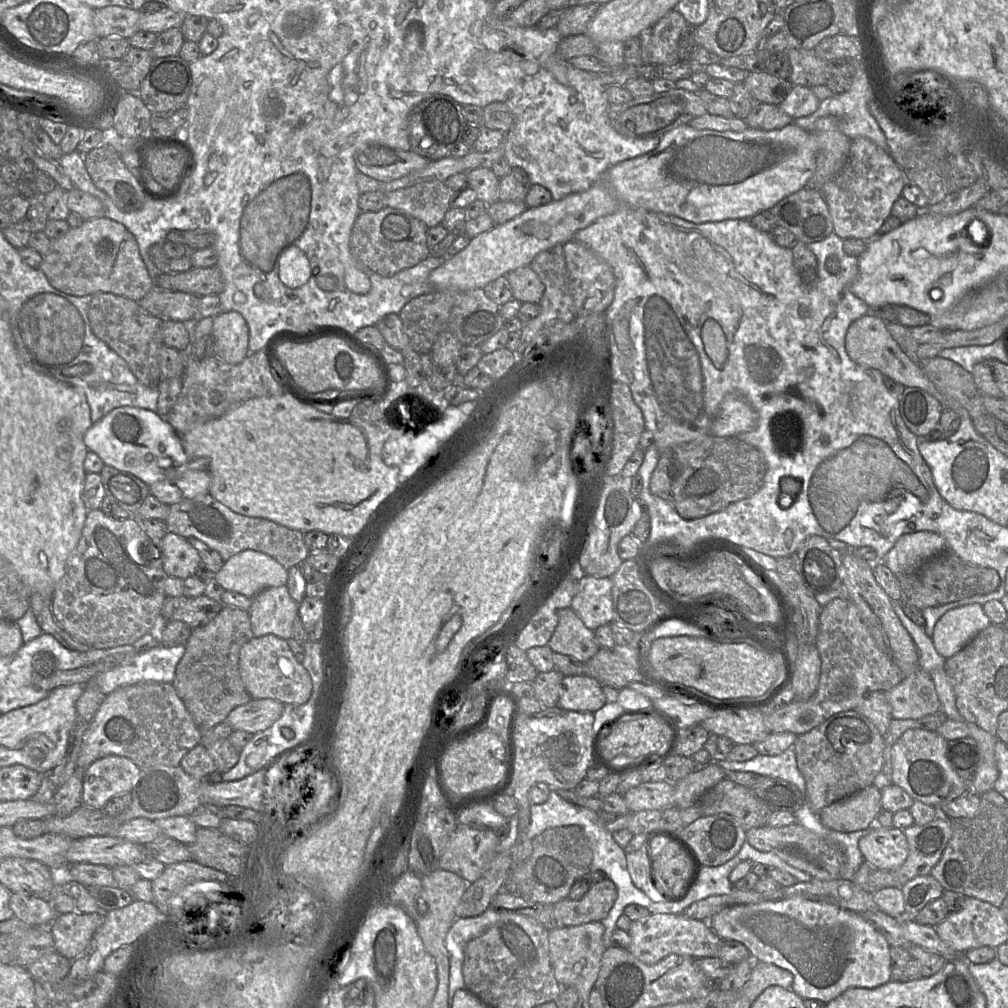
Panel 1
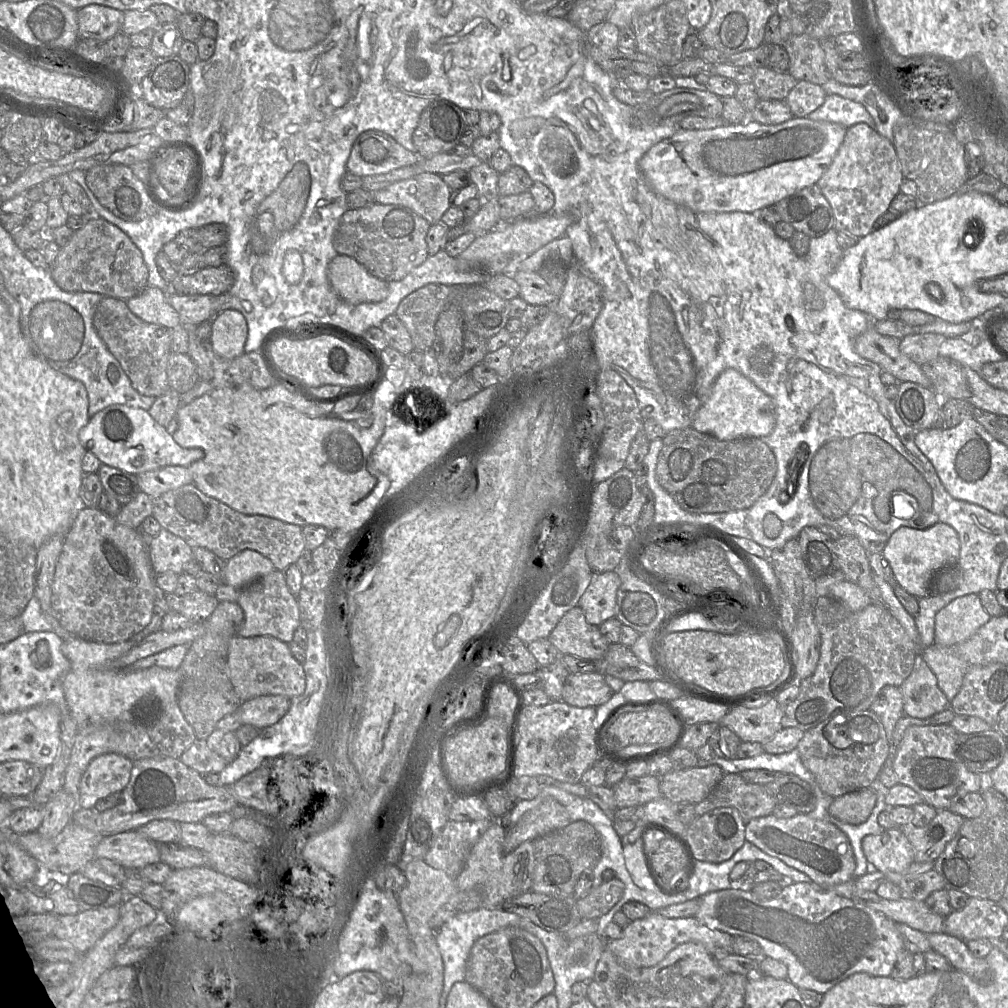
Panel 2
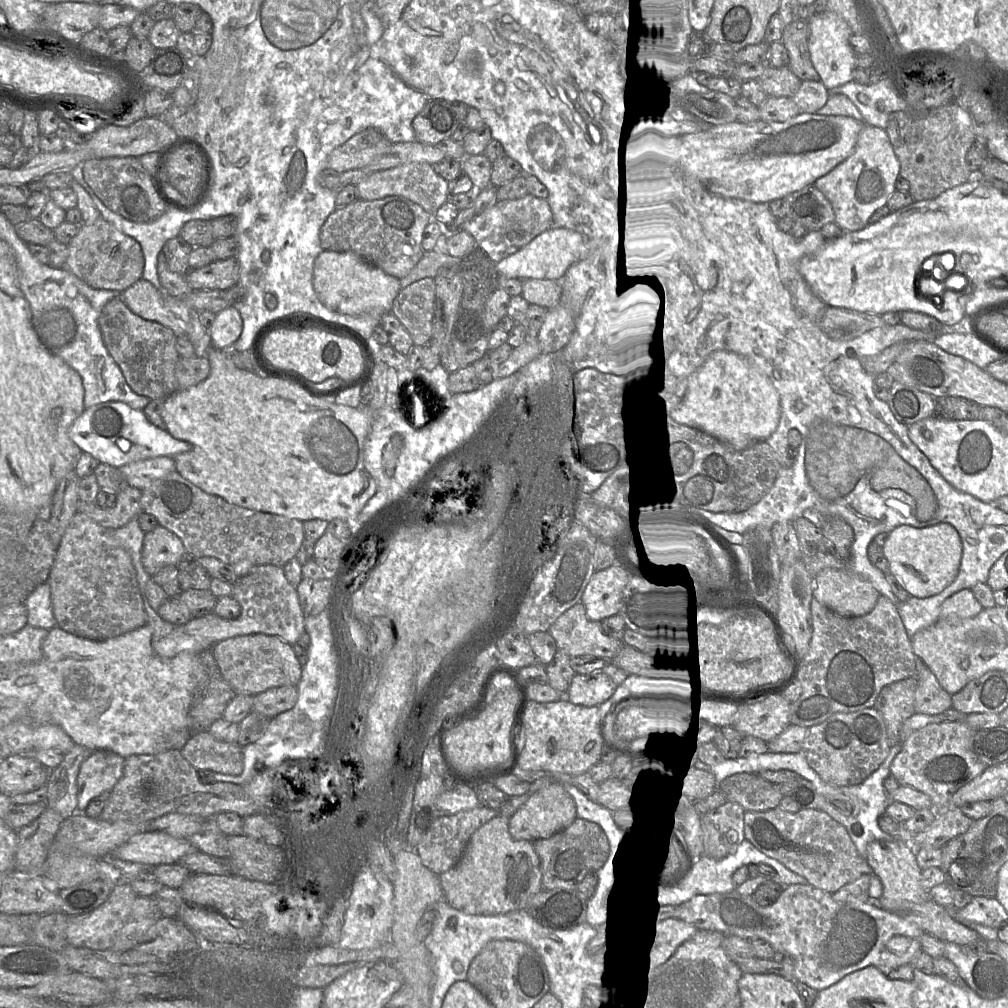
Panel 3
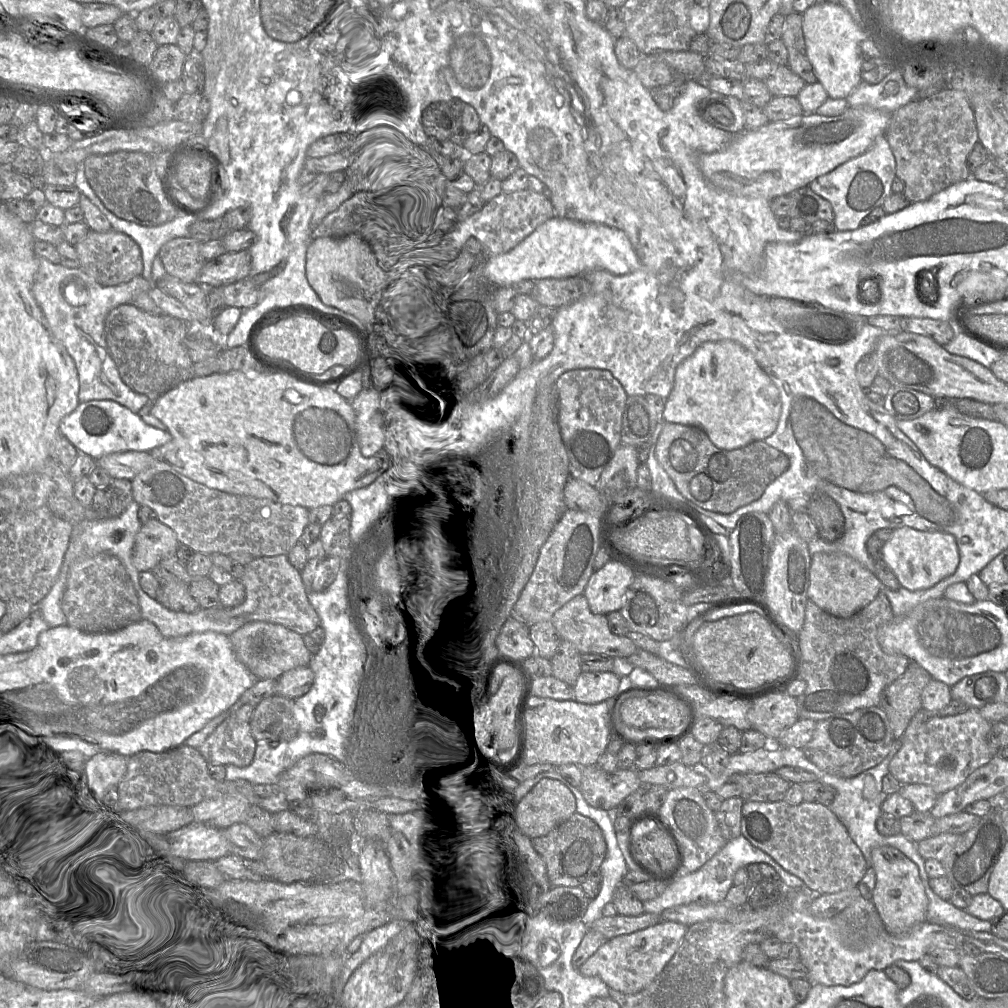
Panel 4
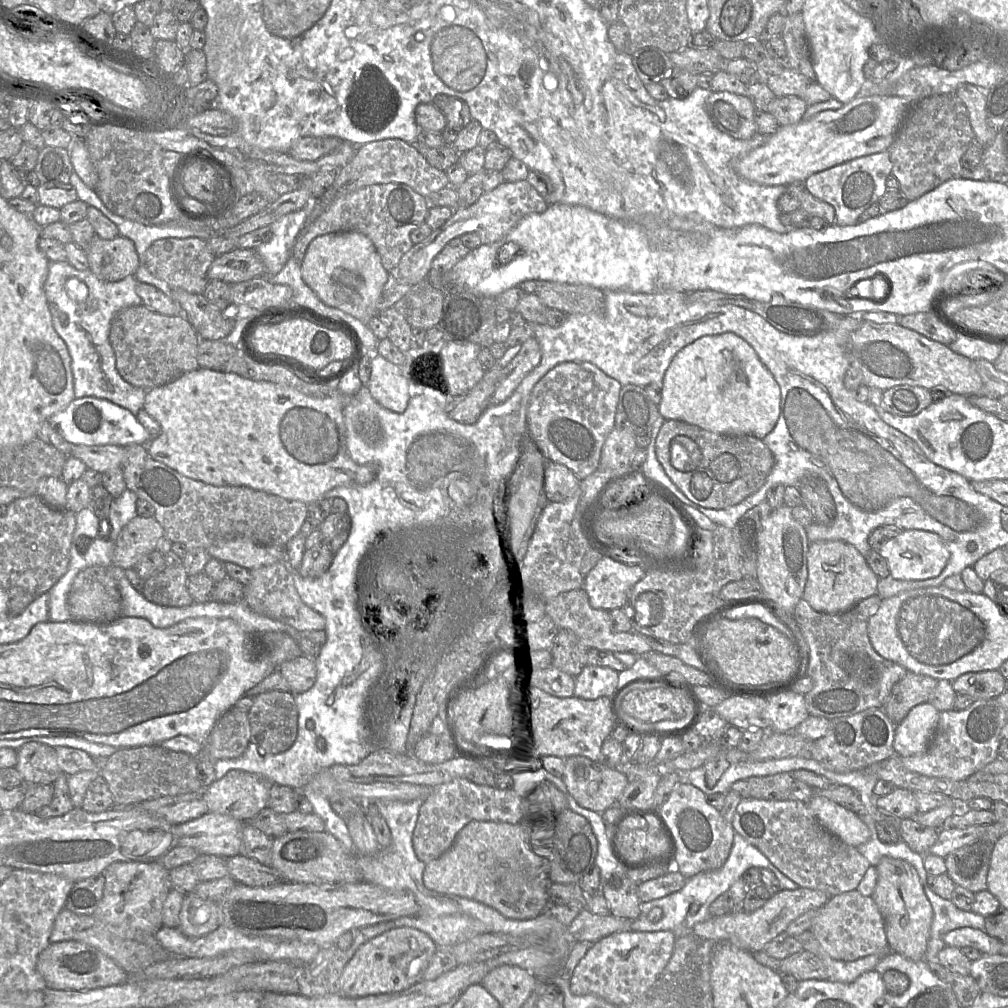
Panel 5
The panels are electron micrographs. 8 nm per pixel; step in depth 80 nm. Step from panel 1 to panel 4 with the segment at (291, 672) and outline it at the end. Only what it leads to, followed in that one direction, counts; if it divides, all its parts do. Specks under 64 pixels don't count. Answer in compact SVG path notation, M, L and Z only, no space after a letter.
M261 621L247 623L230 636L237 659L256 680L278 679L284 672L308 666L312 655L303 642L303 636L278 624Z

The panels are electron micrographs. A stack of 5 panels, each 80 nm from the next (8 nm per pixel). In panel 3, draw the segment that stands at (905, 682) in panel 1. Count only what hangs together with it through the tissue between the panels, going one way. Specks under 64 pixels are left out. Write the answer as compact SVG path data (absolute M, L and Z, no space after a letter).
M917 657L916 662L915 676L918 685L915 692L915 712L932 715L952 707L952 695L939 684L934 673L921 659Z

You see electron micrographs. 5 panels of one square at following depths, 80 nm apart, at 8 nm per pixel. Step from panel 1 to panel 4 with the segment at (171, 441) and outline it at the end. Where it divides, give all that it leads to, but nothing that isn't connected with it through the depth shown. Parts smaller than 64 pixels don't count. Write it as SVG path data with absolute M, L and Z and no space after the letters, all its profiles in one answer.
M92 400L80 403L72 413L62 419L59 430L79 452L95 460L116 452L151 452L172 439L168 431L146 424L138 413L113 400Z

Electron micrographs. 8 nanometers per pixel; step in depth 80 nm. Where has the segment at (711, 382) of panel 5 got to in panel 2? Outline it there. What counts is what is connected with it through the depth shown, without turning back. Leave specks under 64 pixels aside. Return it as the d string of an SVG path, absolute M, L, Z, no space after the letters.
M729 368L715 381L710 395L695 413L690 427L719 440L734 440L742 437L763 438L773 431L775 422L772 399L746 376Z

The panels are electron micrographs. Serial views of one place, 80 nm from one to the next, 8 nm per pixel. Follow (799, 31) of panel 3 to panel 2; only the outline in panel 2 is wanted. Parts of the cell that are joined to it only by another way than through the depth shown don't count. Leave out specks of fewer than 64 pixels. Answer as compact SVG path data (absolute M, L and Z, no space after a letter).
M792 35L783 42L789 56L788 73L797 81L822 86L830 79L822 43L808 35Z

